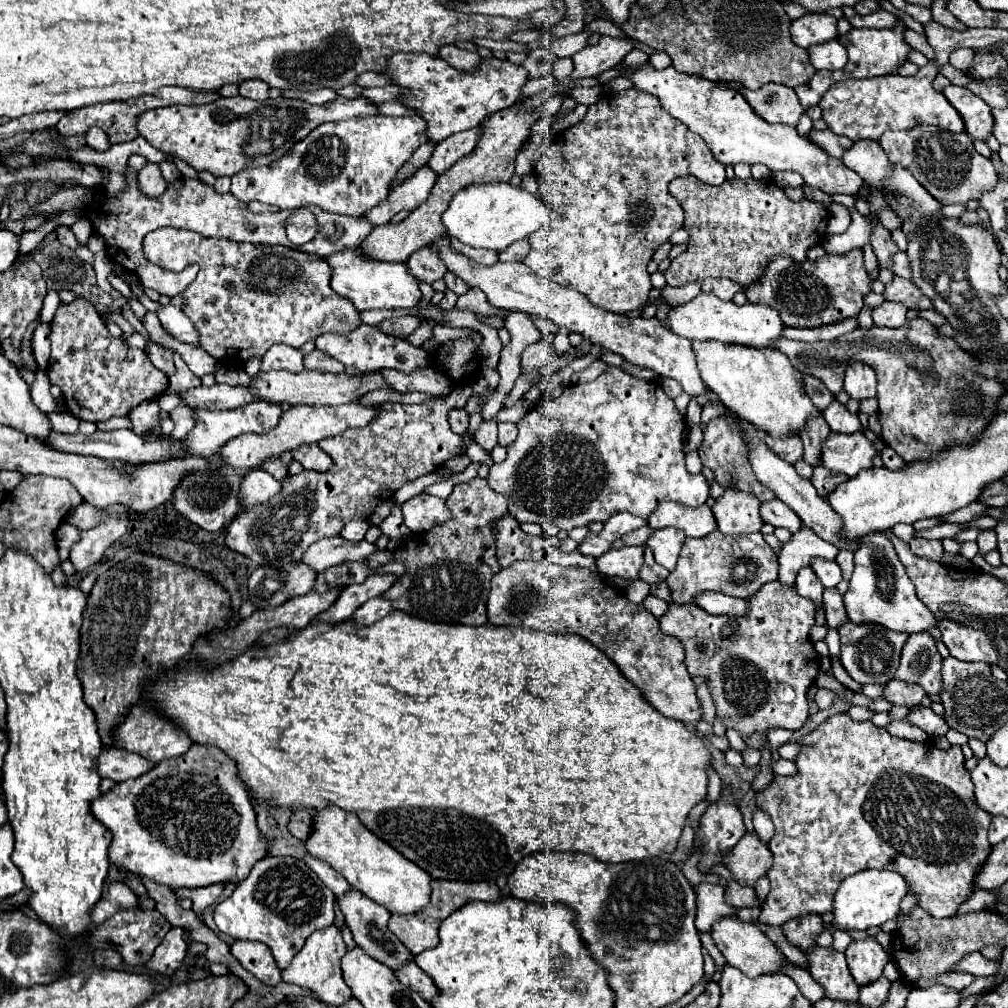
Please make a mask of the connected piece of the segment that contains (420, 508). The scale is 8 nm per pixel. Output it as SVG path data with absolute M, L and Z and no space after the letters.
M420 493L402 503L402 515L406 527L414 533L424 533L452 517L452 513L446 507L446 501L428 493Z

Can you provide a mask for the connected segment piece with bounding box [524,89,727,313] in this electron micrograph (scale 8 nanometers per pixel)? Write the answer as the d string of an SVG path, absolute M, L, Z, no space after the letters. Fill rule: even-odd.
M628 89L628 91L620 91L620 93L604 93L594 105L588 107L588 113L586 117L562 131L548 147L548 151L542 155L542 159L536 163L536 179L538 179L538 185L540 185L540 199L544 199L544 203L548 203L552 207L552 217L546 225L542 225L536 233L532 233L528 237L530 245L532 245L532 251L528 253L528 257L524 259L524 263L540 277L556 283L556 285L562 285L562 287L572 287L576 291L580 291L582 295L586 295L590 299L590 303L602 307L602 309L608 309L612 313L628 313L628 311L634 311L642 305L646 305L648 301L648 291L652 289L650 285L650 273L646 271L646 265L648 261L652 259L656 247L660 243L666 243L668 237L684 227L684 213L682 213L682 207L678 205L678 201L672 197L672 193L668 191L668 183L676 177L684 177L685 175L692 175L700 179L702 182L718 186L722 184L722 181L726 178L724 173L724 165L718 163L714 157L712 157L712 151L708 149L708 145L704 143L702 137L698 137L696 133L692 133L684 123L680 123L676 117L672 117L670 113L666 113L660 103L656 101L656 97L648 95L648 93L642 93L642 91L636 91L636 89Z

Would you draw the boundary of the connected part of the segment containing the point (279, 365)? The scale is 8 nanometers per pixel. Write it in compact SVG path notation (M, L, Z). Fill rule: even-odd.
M272 345L262 359L262 371L292 371L298 373L304 369L304 353L300 349L292 349L288 345Z

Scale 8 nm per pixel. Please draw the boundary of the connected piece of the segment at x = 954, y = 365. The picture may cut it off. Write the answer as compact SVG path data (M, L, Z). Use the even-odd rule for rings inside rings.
M918 317L898 329L874 325L864 331L856 327L838 341L810 345L780 339L776 349L790 359L794 369L818 377L832 393L838 393L838 375L844 375L852 359L870 365L878 377L880 439L908 463L928 459L950 445L974 441L988 421L994 419L996 403L1004 395L998 379L984 379L970 371L978 365L976 357L964 353L950 337L940 337L934 325Z

